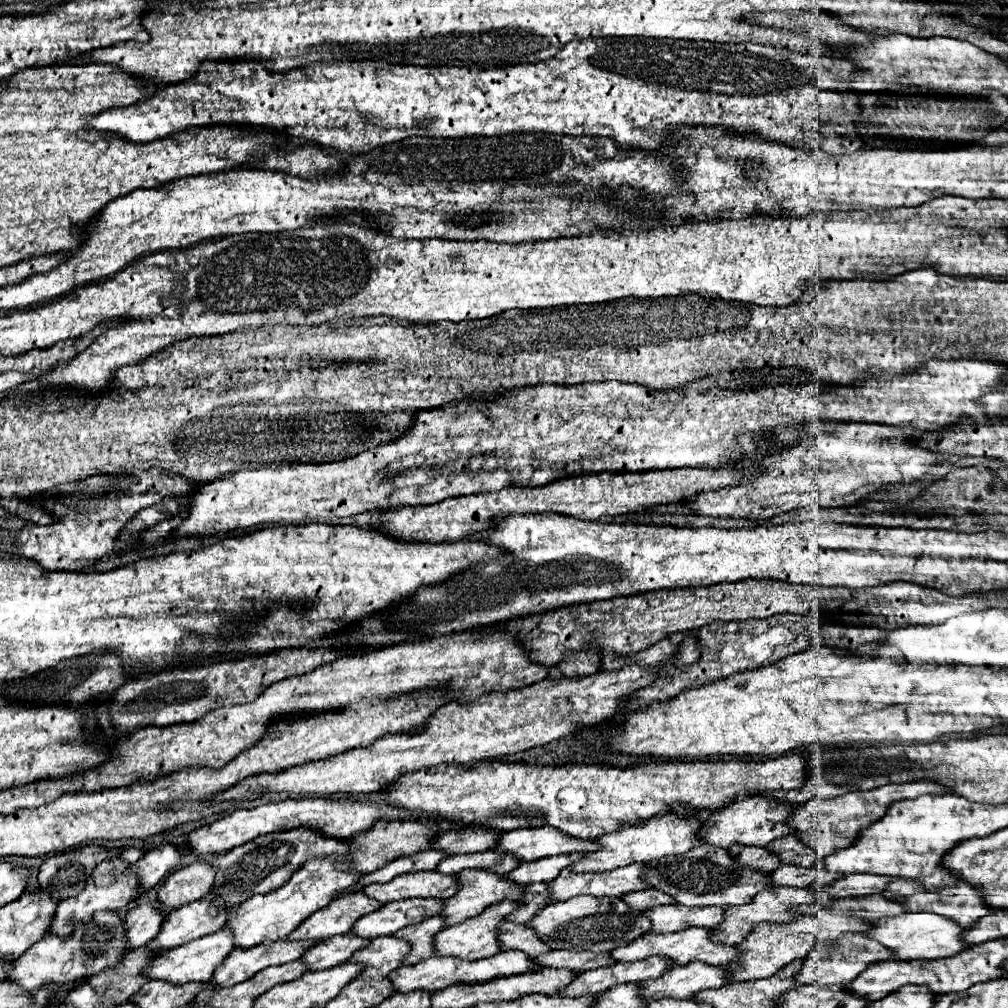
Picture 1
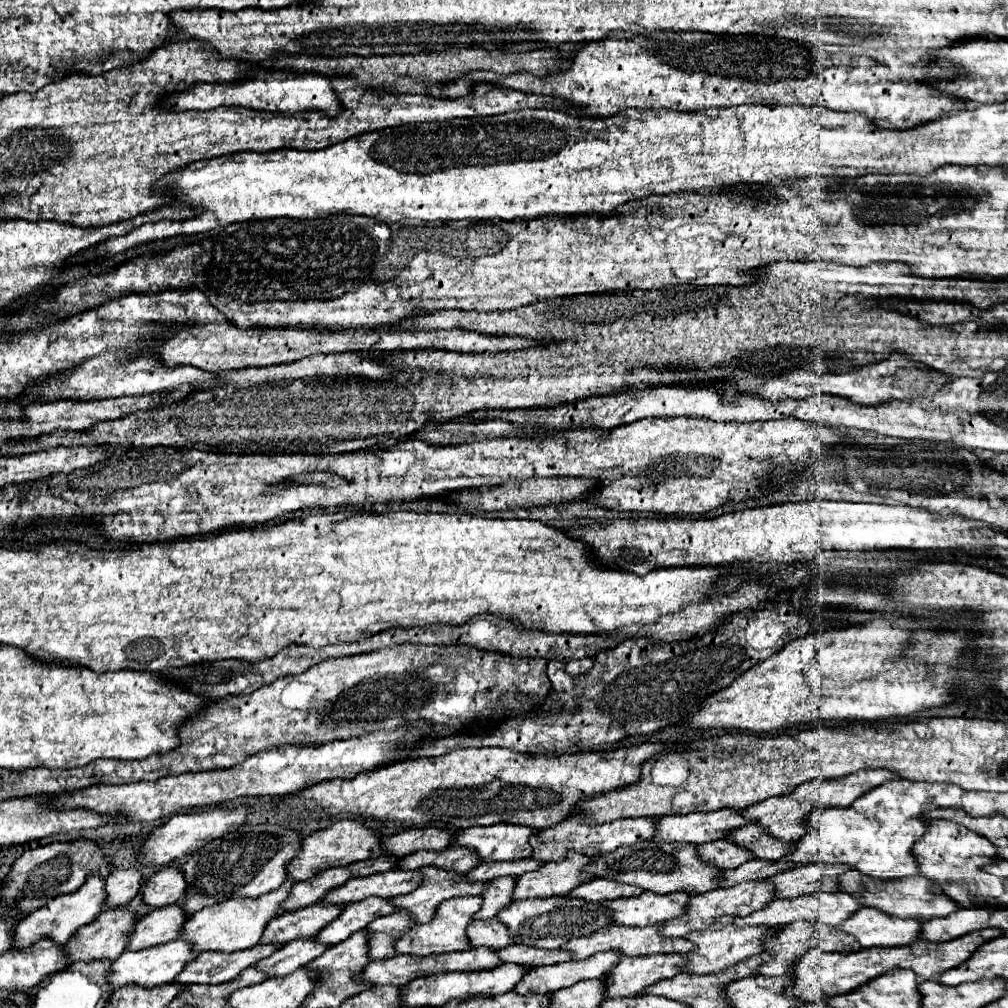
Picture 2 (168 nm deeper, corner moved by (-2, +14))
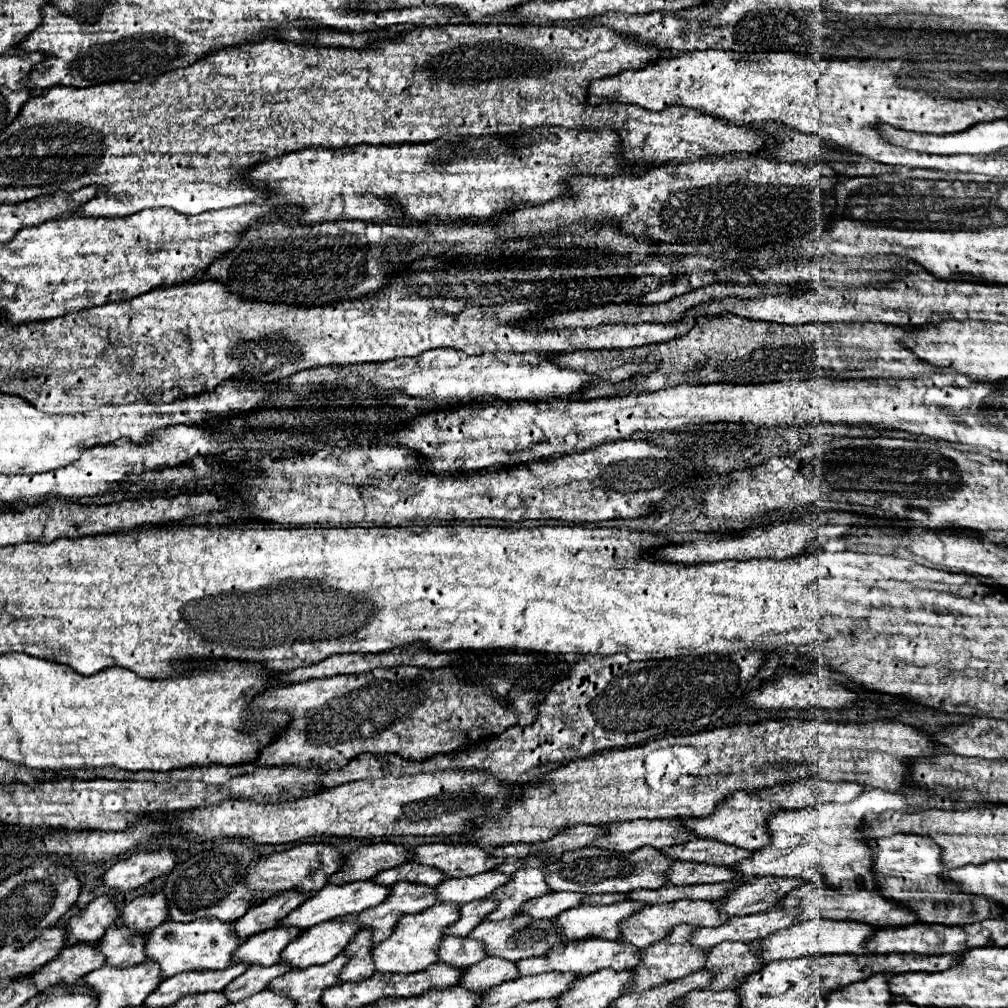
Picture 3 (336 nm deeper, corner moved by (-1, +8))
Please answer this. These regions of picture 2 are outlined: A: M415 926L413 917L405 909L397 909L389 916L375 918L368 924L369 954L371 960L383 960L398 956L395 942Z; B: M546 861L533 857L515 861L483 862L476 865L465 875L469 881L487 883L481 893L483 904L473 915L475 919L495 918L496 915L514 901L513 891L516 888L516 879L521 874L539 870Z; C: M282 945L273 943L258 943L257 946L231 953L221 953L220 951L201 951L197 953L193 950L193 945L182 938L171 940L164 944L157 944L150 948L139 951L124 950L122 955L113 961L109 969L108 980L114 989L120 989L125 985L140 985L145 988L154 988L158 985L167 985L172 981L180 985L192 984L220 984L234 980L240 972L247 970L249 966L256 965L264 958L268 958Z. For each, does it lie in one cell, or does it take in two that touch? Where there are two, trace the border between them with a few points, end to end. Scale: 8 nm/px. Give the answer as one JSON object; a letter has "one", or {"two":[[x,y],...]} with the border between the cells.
{"A":"one","B":{"two":[[517,878],[512,875],[501,875],[487,883]]},"C":{"two":[[199,953],[173,978],[174,980]]}}

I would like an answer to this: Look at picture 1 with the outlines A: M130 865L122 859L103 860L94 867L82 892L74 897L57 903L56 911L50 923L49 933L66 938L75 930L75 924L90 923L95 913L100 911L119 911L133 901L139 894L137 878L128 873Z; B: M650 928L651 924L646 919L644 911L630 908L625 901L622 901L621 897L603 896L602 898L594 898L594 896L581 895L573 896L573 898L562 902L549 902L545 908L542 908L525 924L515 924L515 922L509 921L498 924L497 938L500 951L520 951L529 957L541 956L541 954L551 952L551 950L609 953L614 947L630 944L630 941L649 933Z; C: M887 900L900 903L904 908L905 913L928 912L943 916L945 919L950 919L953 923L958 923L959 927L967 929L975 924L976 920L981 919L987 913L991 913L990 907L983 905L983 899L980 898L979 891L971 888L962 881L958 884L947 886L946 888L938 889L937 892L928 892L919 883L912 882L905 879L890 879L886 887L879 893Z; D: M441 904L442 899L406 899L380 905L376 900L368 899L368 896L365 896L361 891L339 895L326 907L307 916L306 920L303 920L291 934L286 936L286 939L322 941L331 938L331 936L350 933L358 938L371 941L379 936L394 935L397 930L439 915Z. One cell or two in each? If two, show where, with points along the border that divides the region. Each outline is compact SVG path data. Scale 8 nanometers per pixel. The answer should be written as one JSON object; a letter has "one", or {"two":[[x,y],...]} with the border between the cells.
{"A":"one","B":{"two":[[524,925],[527,925],[551,949]]},"C":"one","D":{"two":[[381,907],[362,915],[351,926],[349,932]]}}

